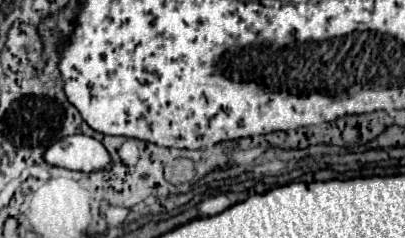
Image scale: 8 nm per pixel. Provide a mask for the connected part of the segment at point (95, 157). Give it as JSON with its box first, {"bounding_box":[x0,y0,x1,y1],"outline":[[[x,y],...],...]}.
{"bounding_box":[43,135,109,171],"outline":[[[69,135],[53,143],[43,159],[47,165],[75,169],[75,171],[97,171],[109,169],[107,149],[93,137],[87,135]]]}

